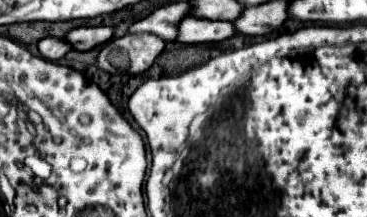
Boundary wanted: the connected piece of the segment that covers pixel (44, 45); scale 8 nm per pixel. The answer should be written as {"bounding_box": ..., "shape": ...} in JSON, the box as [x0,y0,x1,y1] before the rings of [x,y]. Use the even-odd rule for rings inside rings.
{"bounding_box":[37,37,71,61],"shape":[[[45,37],[37,43],[37,47],[39,47],[41,57],[45,57],[49,61],[57,61],[57,59],[65,57],[67,51],[71,51],[69,43],[65,39],[59,39],[59,37]]]}

